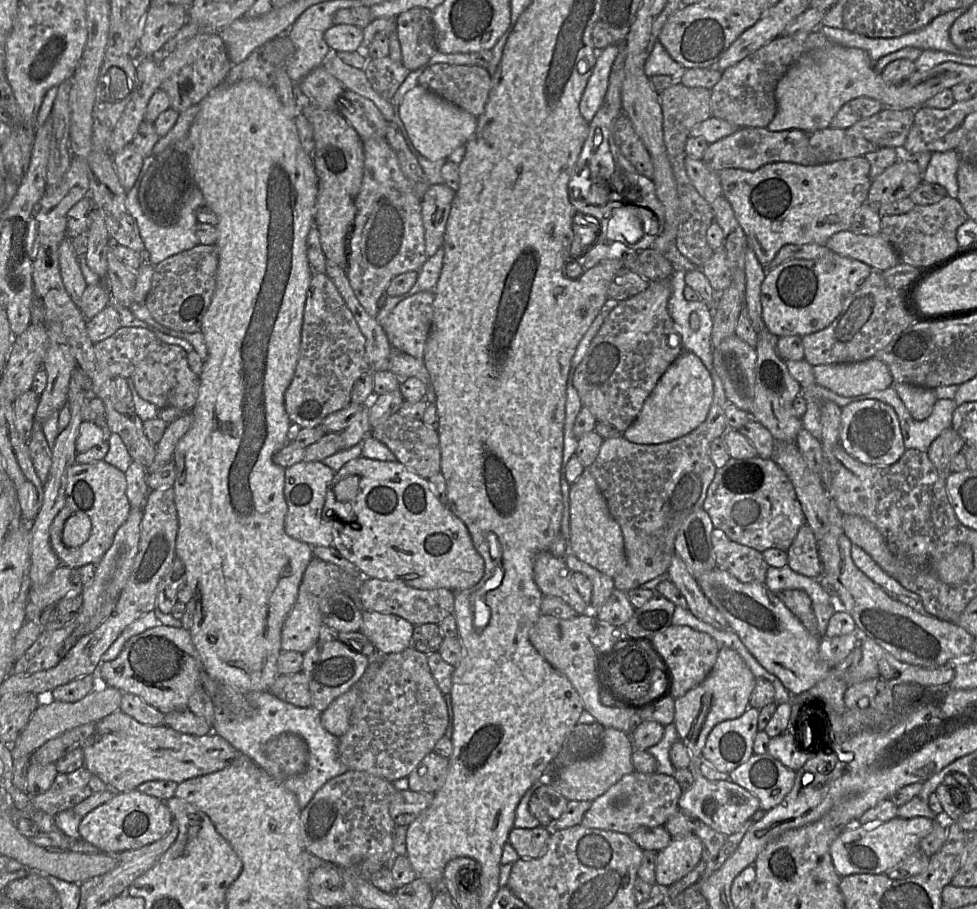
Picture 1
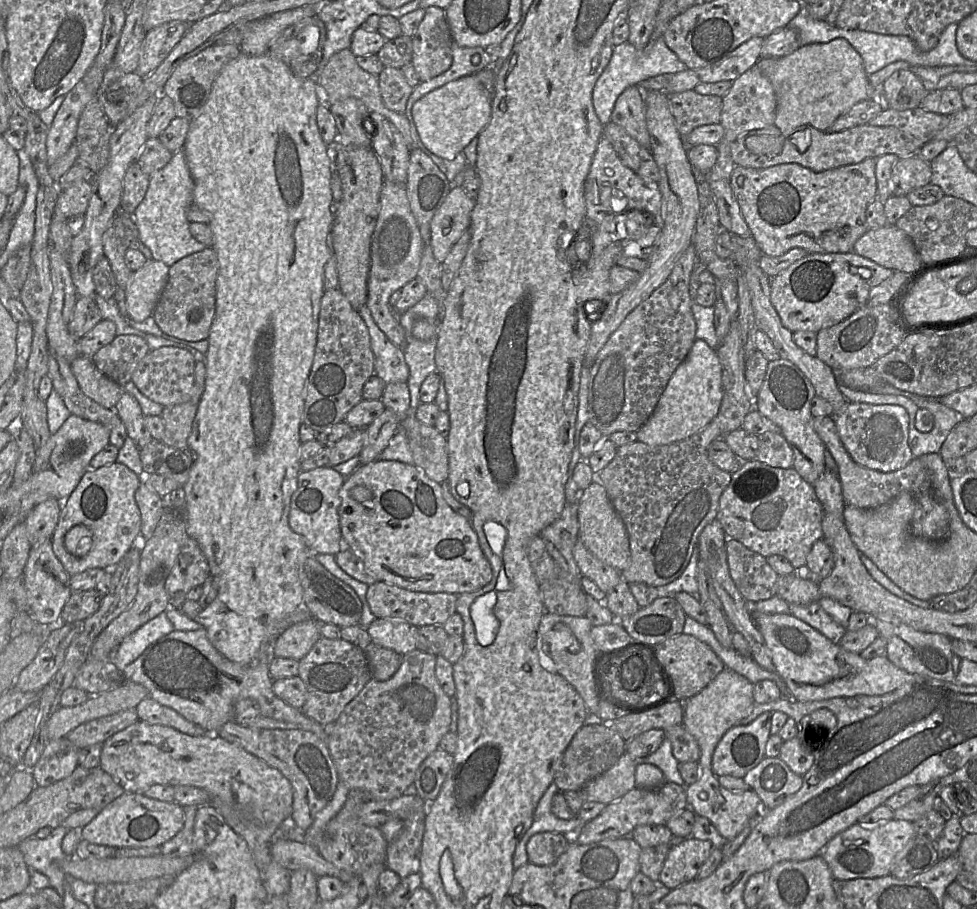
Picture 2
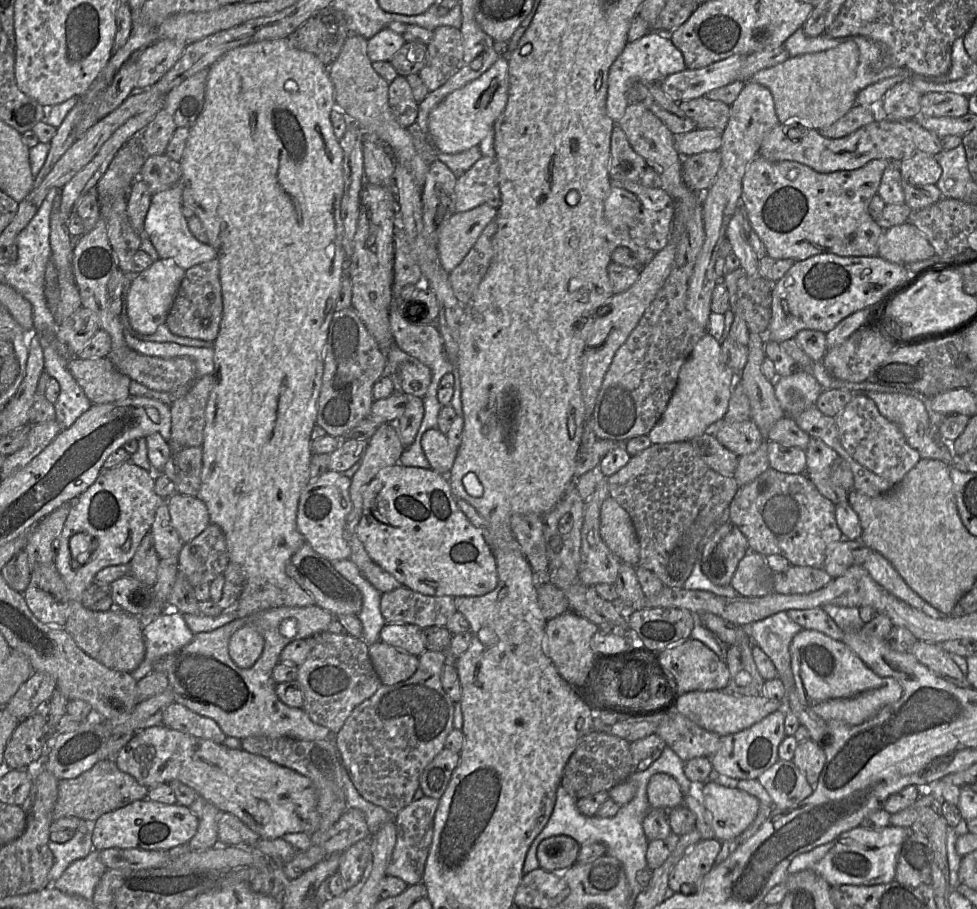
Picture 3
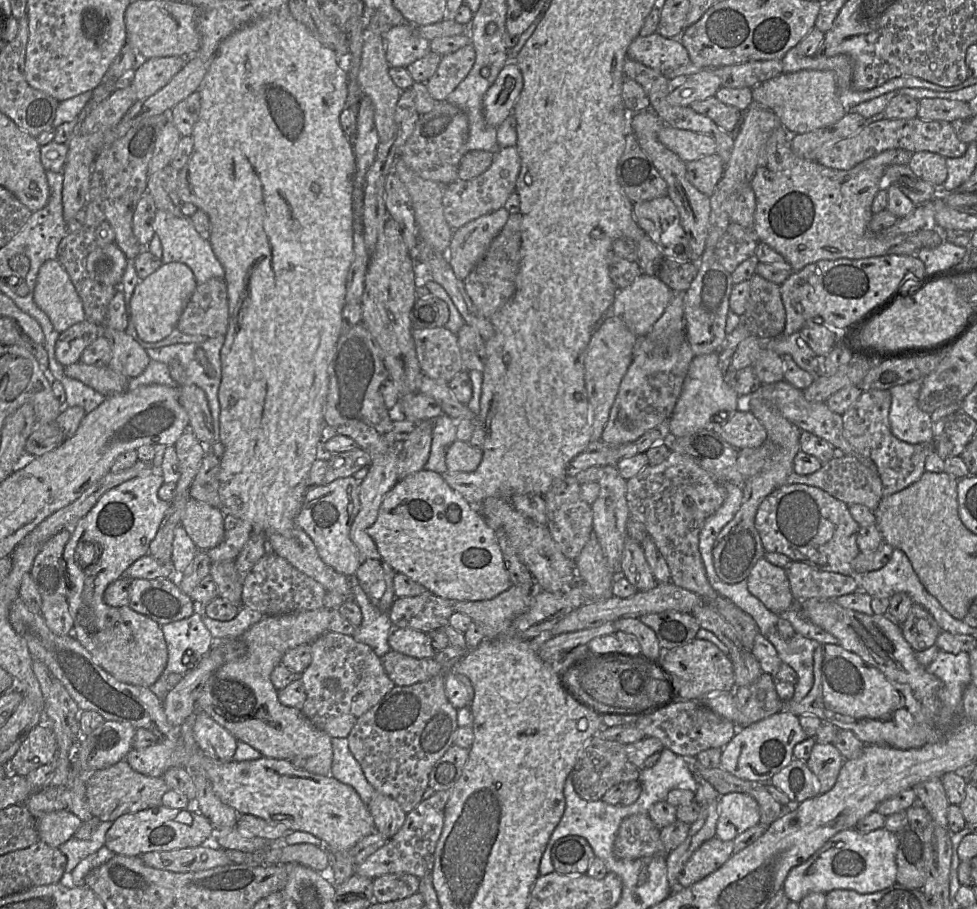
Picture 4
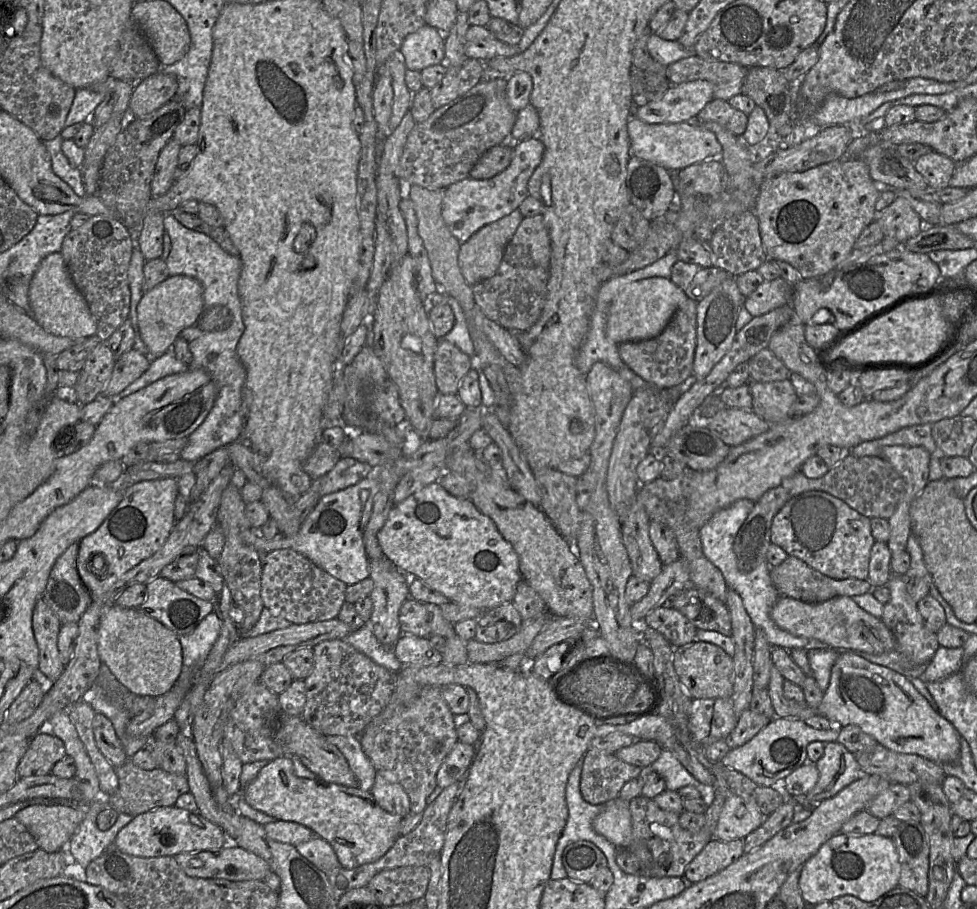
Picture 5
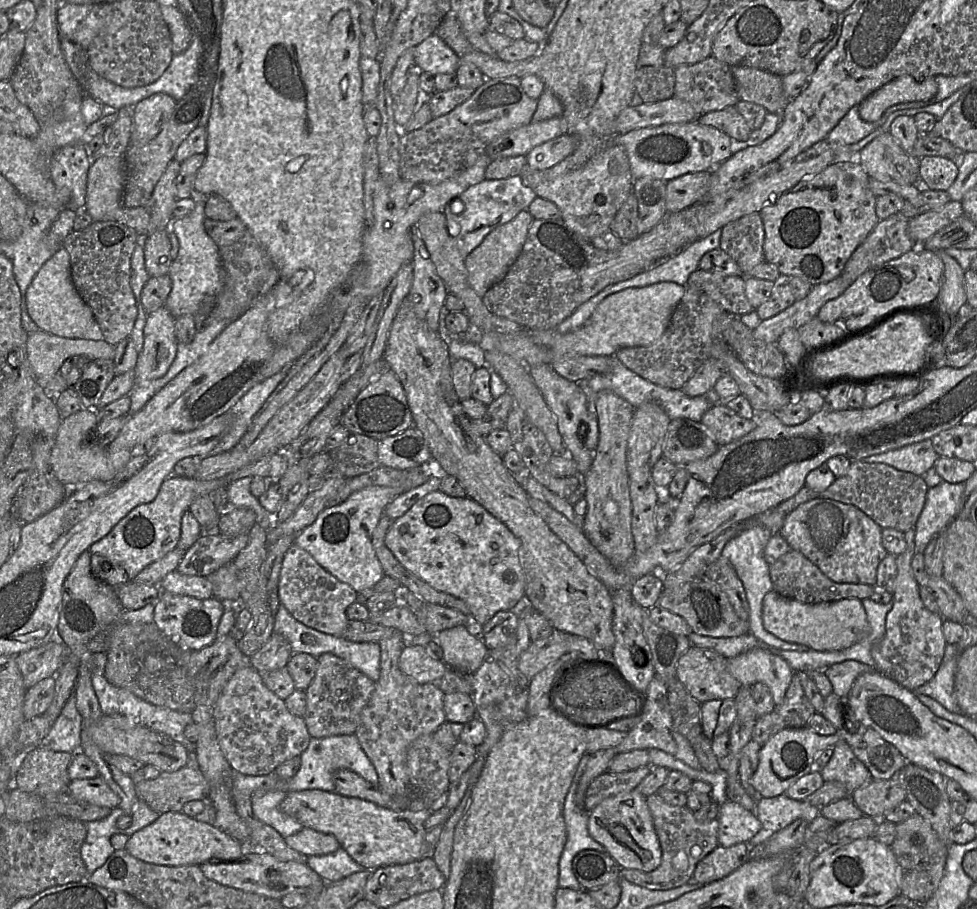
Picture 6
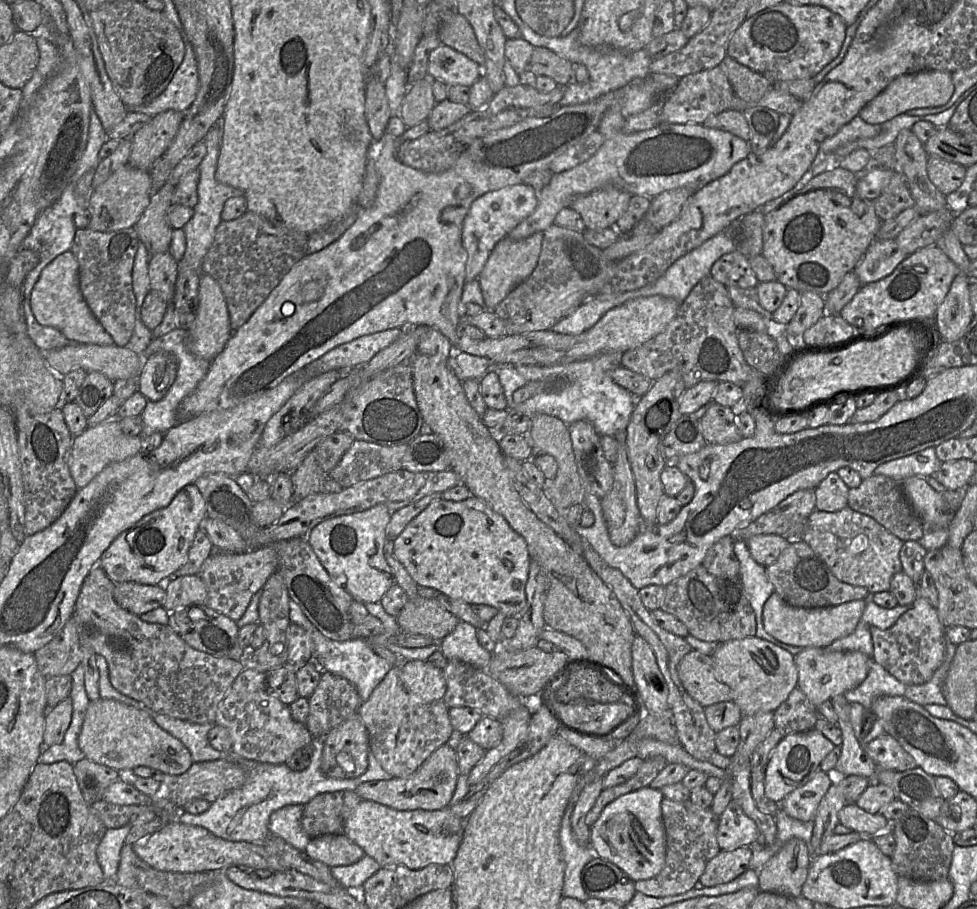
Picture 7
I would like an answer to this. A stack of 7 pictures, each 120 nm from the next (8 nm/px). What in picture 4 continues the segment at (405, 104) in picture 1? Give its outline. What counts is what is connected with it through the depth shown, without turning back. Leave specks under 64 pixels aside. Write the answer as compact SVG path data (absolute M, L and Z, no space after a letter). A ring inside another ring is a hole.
M508 61L483 98L483 114L488 125L498 127L511 116L523 89L523 76L517 65Z

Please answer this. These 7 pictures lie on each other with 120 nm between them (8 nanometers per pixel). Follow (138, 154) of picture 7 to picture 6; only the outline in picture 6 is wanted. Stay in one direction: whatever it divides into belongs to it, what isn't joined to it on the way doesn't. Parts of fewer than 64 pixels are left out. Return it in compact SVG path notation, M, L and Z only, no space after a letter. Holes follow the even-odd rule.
M157 93L139 101L133 107L131 143L145 144L154 139L170 118L176 101L164 93Z

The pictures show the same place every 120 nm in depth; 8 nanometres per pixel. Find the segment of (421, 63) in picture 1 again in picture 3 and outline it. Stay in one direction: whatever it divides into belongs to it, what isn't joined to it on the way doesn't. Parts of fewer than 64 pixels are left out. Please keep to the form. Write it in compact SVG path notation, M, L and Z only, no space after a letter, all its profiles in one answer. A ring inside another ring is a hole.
M439 26L426 46L426 63L417 75L429 91L434 91L463 67L463 37L455 27Z

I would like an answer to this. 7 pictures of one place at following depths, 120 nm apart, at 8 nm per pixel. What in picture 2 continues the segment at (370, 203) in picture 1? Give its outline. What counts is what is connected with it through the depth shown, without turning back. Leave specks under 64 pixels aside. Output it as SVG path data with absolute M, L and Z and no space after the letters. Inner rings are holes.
M384 180L380 193L380 210L371 236L370 269L367 280L366 306L377 326L395 346L398 346L402 350L407 343L405 331L392 313L389 301L394 292L400 290L405 284L417 277L423 248L424 243L416 219L410 209L410 203L405 185Z

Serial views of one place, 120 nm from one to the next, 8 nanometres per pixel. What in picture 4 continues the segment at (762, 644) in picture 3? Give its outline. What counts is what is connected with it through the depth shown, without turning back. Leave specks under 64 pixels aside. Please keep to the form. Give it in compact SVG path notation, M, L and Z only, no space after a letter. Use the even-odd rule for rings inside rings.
M777 631L765 638L773 644L781 661L795 670L797 682L791 700L801 701L814 685L814 652L820 643L798 633L784 639Z

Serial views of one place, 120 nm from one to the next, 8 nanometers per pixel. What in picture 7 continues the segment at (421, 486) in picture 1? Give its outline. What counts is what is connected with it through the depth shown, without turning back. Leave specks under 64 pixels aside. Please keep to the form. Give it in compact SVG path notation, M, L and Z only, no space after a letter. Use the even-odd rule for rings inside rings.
M474 496L459 502L437 499L391 542L392 553L418 586L436 589L470 605L489 605L496 608L498 613L487 622L485 630L495 643L504 640L502 622L507 617L517 617L526 606L525 586L531 558L525 539L510 527L503 516Z

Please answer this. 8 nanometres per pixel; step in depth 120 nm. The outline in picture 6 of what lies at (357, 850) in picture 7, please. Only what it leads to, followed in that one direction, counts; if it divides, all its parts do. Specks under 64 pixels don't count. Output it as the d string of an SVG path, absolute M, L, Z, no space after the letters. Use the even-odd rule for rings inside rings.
M306 827L284 840L289 847L306 856L327 855L341 848L334 836Z

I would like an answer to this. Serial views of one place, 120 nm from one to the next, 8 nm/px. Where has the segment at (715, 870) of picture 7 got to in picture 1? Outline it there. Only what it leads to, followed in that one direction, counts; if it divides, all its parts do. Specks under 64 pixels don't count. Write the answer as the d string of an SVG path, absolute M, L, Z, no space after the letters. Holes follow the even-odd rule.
M696 835L673 838L671 843L657 854L655 866L656 887L667 889L689 874L702 860L702 851L702 842Z

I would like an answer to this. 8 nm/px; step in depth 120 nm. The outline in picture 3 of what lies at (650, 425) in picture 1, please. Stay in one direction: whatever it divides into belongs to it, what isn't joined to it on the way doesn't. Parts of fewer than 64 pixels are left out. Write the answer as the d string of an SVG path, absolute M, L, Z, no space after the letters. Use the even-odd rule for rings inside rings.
M708 333L703 335L681 366L668 405L647 435L652 444L690 441L715 427L727 411L735 379L722 360L720 342Z

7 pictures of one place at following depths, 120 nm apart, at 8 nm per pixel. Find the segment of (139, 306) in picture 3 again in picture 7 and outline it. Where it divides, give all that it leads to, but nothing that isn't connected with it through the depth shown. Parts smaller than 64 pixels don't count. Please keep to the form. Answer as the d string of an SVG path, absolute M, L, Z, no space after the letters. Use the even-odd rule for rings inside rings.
M155 353L145 359L138 376L137 390L150 401L161 400L177 374L177 361L167 353Z

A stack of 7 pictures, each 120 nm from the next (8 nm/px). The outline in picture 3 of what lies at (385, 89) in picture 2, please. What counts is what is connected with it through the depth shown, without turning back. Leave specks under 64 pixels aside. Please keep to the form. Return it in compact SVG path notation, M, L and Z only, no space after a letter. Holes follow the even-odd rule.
M398 75L389 83L388 103L395 119L402 127L409 128L416 122L418 104L404 76Z

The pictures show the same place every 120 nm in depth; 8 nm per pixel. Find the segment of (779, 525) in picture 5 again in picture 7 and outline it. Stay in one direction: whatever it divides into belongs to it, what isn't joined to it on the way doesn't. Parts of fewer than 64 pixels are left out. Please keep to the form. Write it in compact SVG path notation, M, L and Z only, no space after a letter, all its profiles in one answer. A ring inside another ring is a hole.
M849 507L836 512L813 510L806 519L801 540L826 563L838 580L864 587L870 594L888 592L892 577L903 571L900 550L904 541L872 517Z

